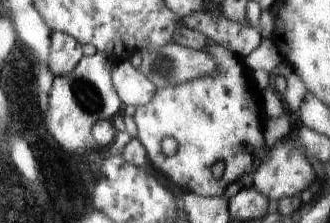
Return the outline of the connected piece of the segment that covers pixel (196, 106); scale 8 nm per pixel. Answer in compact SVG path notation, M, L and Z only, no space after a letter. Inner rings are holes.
M209 42L207 52L216 60L216 72L211 77L200 77L185 84L171 86L169 88L157 88L151 100L145 106L136 108L133 114L135 126L137 126L136 138L143 144L146 156L157 169L157 173L167 175L175 184L179 184L186 192L195 193L202 197L223 196L229 184L240 181L245 174L253 177L255 168L253 161L256 156L253 152L244 152L241 148L253 146L264 147L263 124L259 124L259 104L261 104L261 91L255 90L250 83L250 72L245 71L242 58L234 54L230 49ZM164 138L175 138L177 150L173 156L166 156L161 149L161 141ZM223 162L225 170L221 178L215 178L211 168L213 164Z

